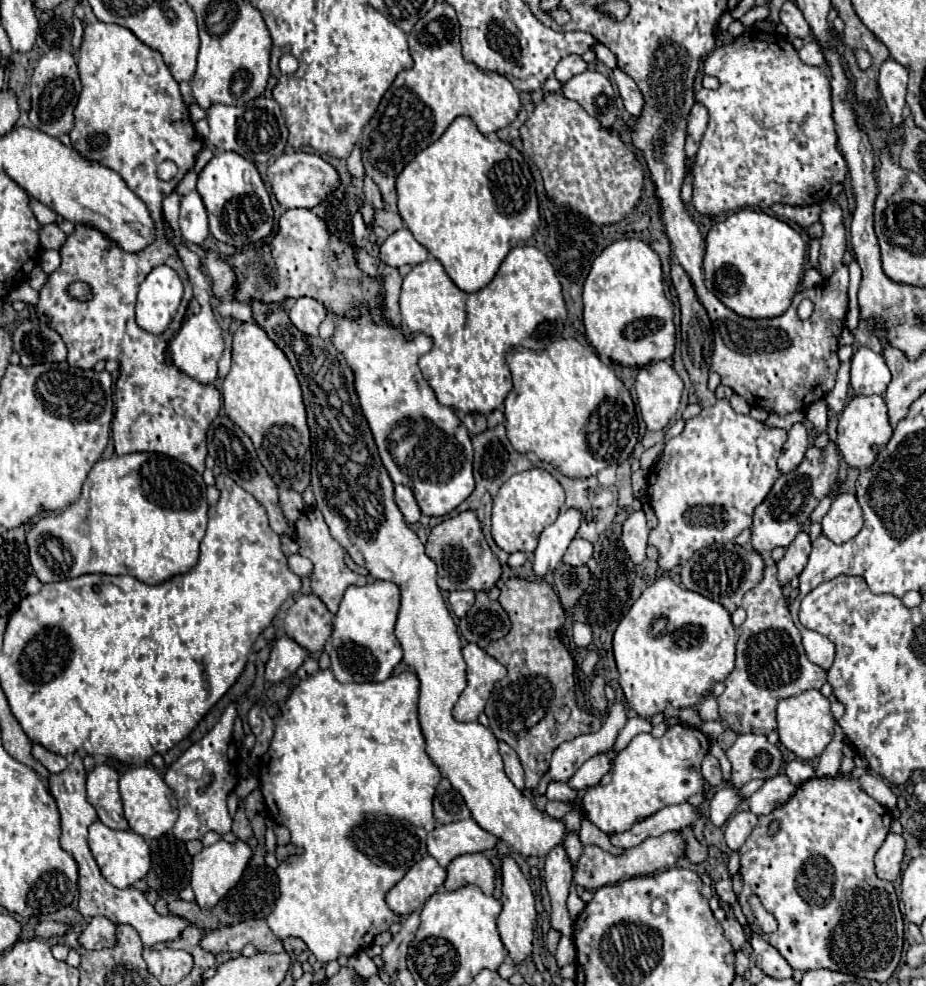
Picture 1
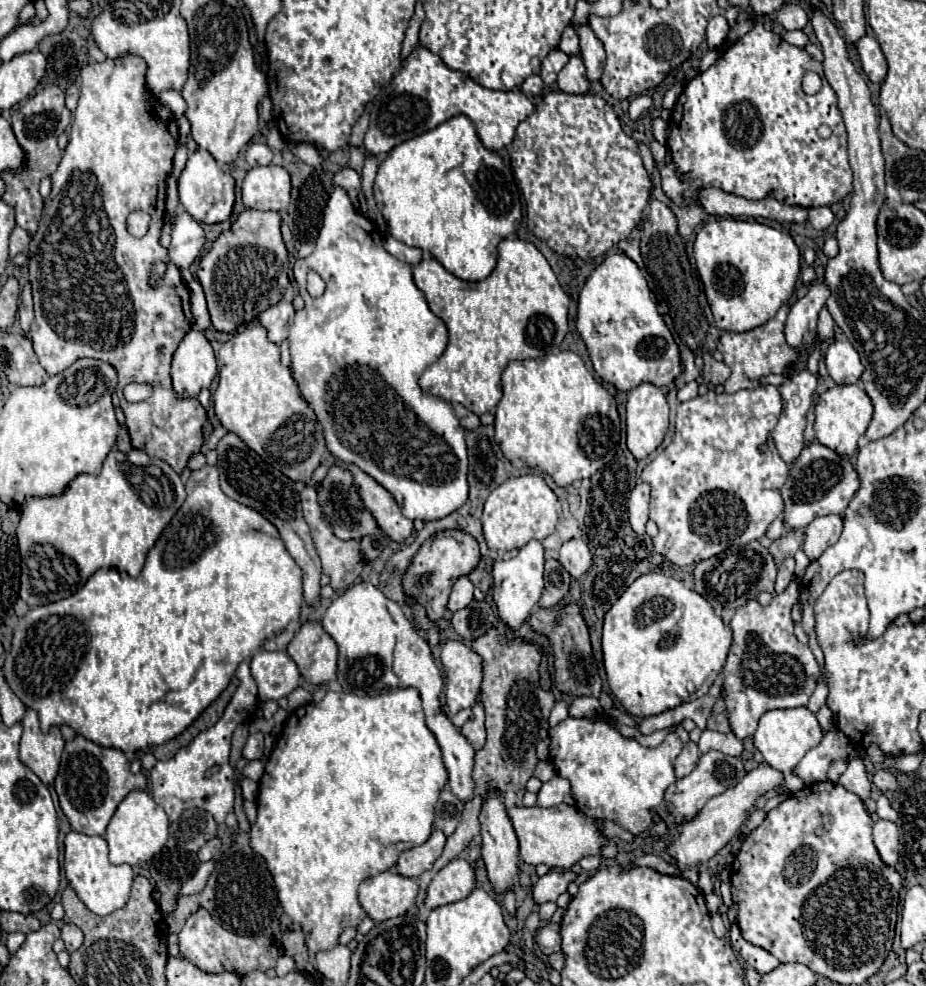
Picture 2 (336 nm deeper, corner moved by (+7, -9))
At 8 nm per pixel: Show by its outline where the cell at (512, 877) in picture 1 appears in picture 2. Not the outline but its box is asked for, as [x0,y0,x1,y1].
[480,790,518,892]

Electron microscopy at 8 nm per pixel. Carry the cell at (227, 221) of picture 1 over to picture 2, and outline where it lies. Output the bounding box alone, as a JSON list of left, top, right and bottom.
[178,150,236,224]

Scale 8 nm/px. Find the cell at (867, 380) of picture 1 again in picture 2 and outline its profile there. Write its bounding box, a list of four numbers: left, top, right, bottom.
[824,340,862,384]

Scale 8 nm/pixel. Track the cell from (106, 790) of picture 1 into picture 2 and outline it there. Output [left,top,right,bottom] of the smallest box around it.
[54,734,148,836]

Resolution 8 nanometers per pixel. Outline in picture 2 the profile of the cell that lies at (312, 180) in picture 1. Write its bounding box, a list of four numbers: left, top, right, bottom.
[242,164,290,210]

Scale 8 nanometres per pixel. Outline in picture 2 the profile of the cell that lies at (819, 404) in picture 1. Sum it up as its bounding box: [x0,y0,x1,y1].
[782,442,860,530]

